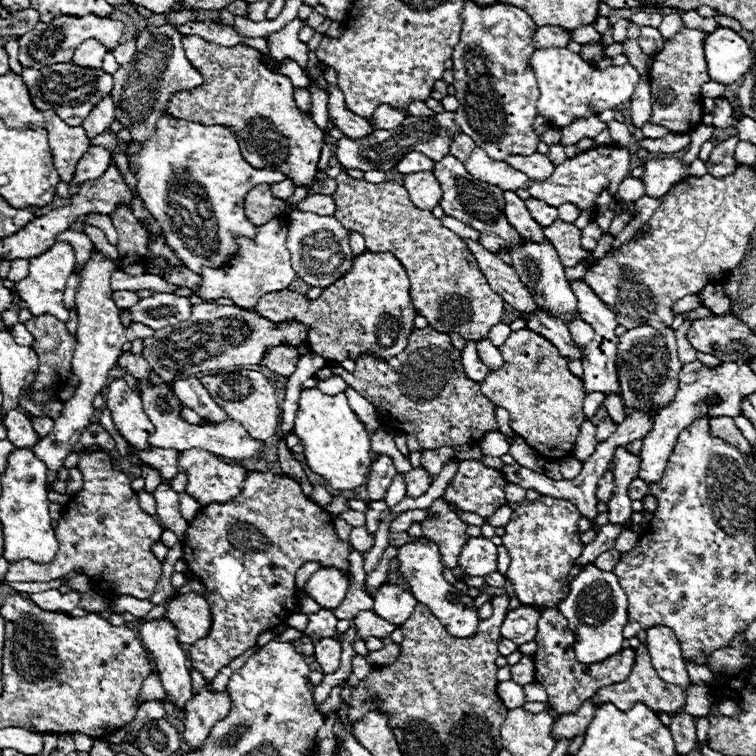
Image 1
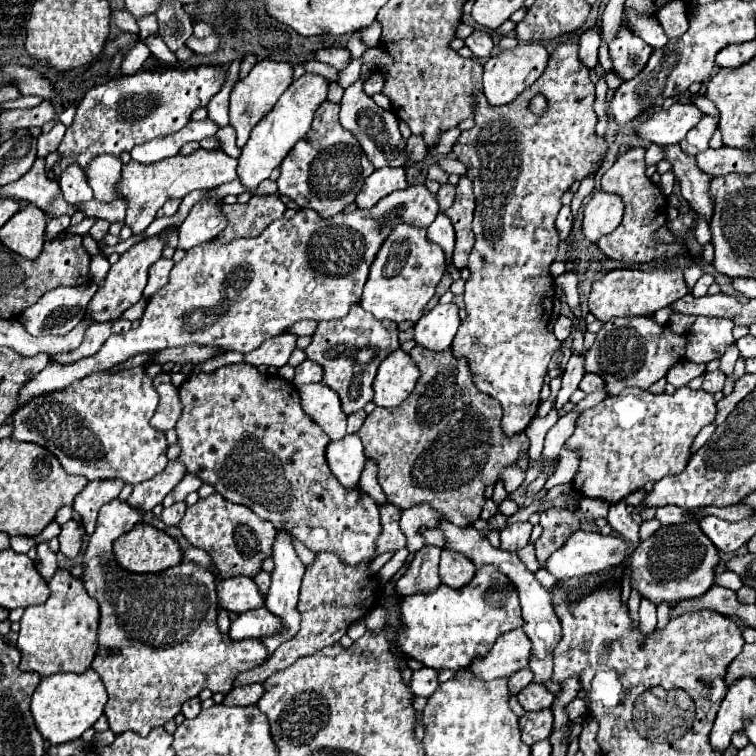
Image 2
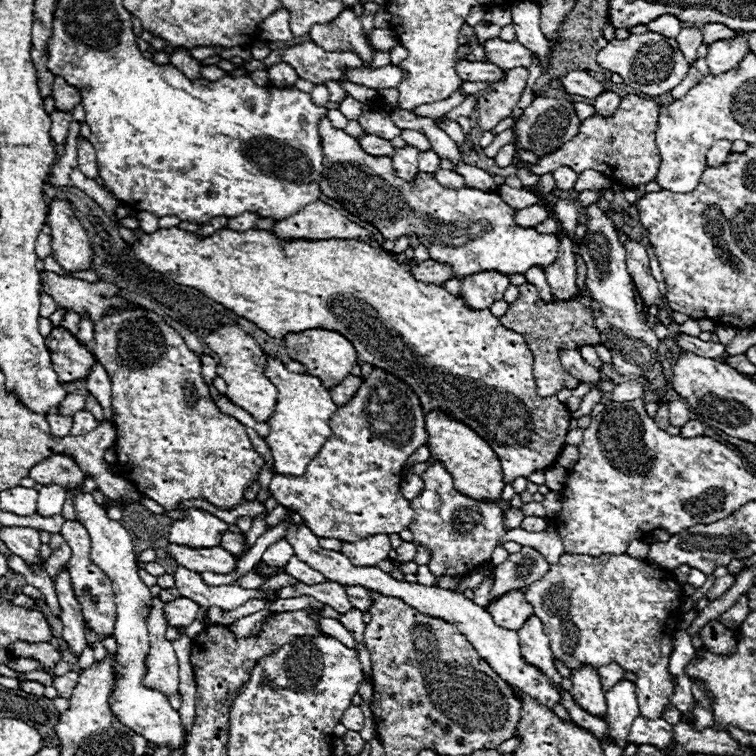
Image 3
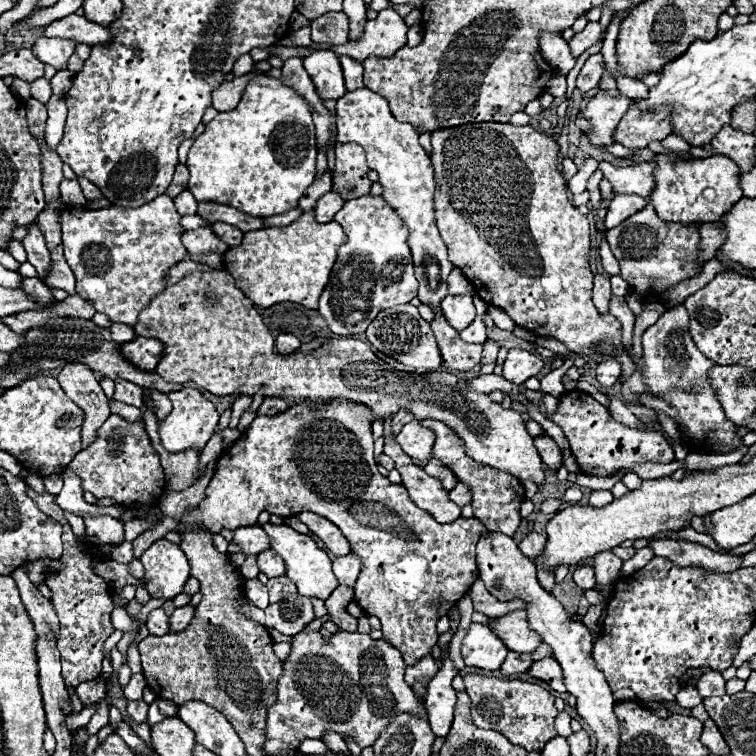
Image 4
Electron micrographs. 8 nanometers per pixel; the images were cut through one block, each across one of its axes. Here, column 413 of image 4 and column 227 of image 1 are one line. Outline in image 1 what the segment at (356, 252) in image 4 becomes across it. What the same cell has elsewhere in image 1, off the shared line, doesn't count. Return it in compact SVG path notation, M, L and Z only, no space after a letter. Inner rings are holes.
M284 216L272 218L266 224L256 226L254 238L234 236L236 244L240 246L238 254L230 260L228 266L220 268L204 266L200 274L200 288L194 294L202 300L228 298L240 308L254 308L264 294L288 288L296 280L296 272L292 268L290 250L286 248L286 238L288 238L288 222Z

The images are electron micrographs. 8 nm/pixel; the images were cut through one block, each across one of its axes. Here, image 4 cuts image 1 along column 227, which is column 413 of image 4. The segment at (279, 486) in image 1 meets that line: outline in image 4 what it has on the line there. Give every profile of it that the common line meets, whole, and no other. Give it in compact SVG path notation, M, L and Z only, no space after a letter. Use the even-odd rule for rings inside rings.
M344 398L328 400L318 408L314 408L312 402L302 402L276 416L256 416L248 430L218 458L214 476L206 488L206 498L196 510L182 516L182 522L186 526L206 526L206 530L218 534L222 528L234 530L256 524L258 514L264 510L282 518L300 512L314 512L328 518L342 530L352 552L362 558L354 600L370 616L380 618L384 640L402 652L408 666L414 666L436 646L438 618L450 604L456 604L478 578L474 548L486 528L478 518L458 518L452 524L440 524L408 498L402 484L388 482L376 468L372 422L374 414L368 406ZM366 502L378 502L384 508L362 508L368 506Z

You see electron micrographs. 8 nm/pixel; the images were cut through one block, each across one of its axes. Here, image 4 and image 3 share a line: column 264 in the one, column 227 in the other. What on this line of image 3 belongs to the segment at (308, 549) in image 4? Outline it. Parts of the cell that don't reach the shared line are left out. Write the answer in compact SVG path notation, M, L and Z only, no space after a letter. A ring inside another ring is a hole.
M190 508L184 520L174 520L168 542L188 548L214 548L220 546L224 532L241 533L237 526L230 526L220 518L200 508Z

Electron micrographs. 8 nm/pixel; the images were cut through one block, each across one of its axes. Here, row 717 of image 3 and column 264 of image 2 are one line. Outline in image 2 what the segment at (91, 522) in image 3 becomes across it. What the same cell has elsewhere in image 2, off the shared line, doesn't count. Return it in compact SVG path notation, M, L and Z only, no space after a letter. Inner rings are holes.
M304 74L298 80L290 84L290 88L278 98L276 106L254 126L250 140L242 148L242 154L238 158L238 178L242 184L254 192L256 186L270 176L274 168L282 164L286 154L292 150L292 146L306 136L306 132L312 126L314 112L318 106L326 100L326 90L328 90L328 80L318 76L318 74Z

